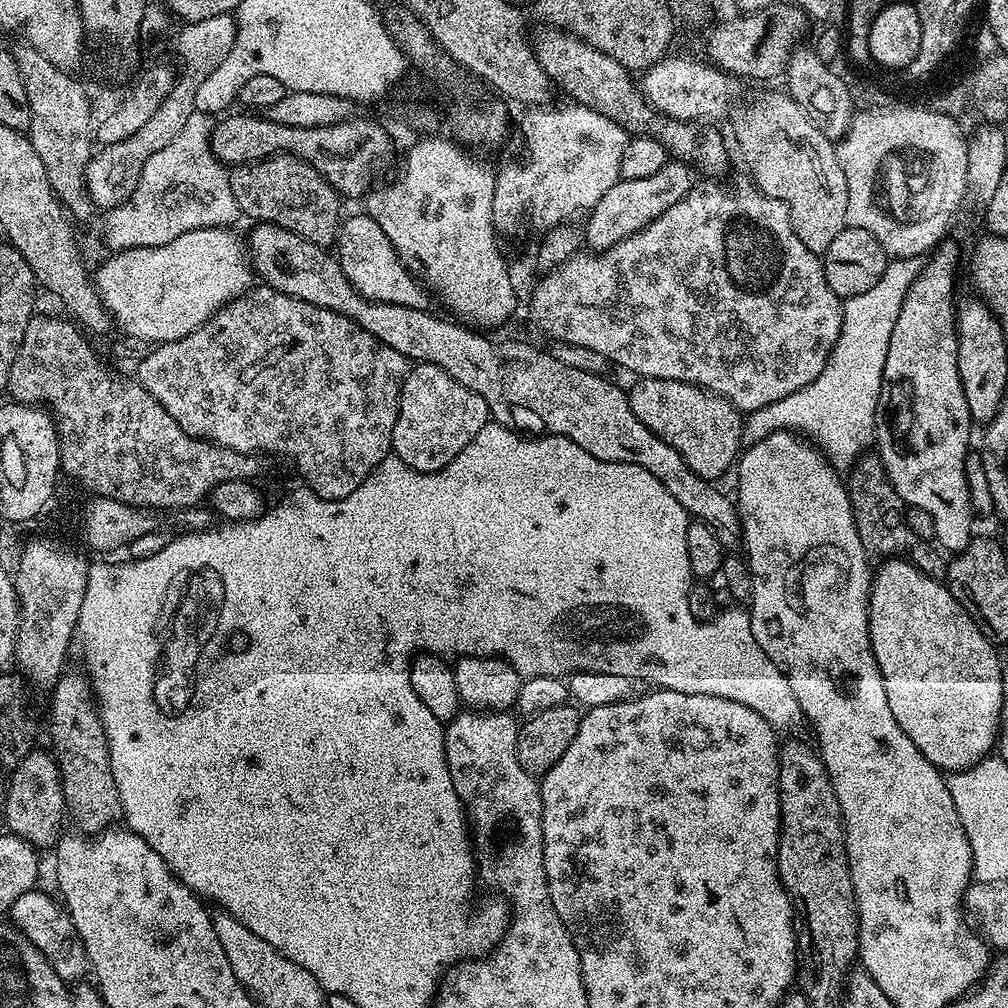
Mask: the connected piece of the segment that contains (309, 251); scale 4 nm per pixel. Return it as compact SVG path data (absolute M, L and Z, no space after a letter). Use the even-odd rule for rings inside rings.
M257 223L256 228L246 236L246 248L250 253L250 263L255 275L260 276L265 285L275 288L278 292L285 292L299 300L310 302L314 306L322 306L334 310L338 314L348 316L358 326L362 326L371 336L381 340L386 346L398 350L410 362L433 364L443 372L448 372L450 378L462 382L466 390L474 390L474 394L481 396L486 402L491 419L497 424L503 424L520 434L536 434L532 432L549 432L552 436L569 436L571 443L580 452L589 452L595 460L604 460L608 464L633 464L642 466L674 498L683 506L689 517L698 519L714 530L718 542L726 550L736 550L741 547L742 533L740 530L740 514L736 511L733 497L716 489L717 485L710 480L704 480L680 457L678 452L669 446L662 438L652 433L634 414L629 393L624 392L616 384L611 384L604 376L595 376L586 370L574 370L574 366L566 366L558 362L546 350L535 348L524 340L504 340L495 344L487 340L487 335L473 330L451 319L443 320L440 316L431 316L431 311L420 311L406 305L382 304L368 300L358 292L347 280L343 273L339 259L331 251L320 248L314 242L302 238L277 224Z

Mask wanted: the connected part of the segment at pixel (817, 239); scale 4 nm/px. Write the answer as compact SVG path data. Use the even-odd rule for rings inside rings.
M787 91L768 92L736 118L736 140L752 171L755 187L782 201L806 250L823 254L848 224L846 174L836 157L837 145L814 126L802 106Z

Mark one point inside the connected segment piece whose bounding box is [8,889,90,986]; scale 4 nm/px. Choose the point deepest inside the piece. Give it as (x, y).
(46, 925)

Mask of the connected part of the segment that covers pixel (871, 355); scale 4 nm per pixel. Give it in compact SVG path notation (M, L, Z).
M901 256L889 259L882 278L874 286L870 286L870 290L866 290L866 294L847 297L842 304L844 321L840 327L840 337L832 346L832 352L828 355L828 361L822 374L818 374L818 378L814 378L814 382L810 382L805 388L799 388L794 394L751 413L746 420L747 435L749 432L752 435L751 439L757 441L763 440L765 436L774 432L795 430L801 437L807 438L819 451L823 452L824 457L833 468L837 470L852 468L867 449L864 447L867 444L869 447L870 441L873 439L876 414L880 407L880 387L884 384L884 367L890 346L890 334L894 330L894 322L898 318L900 307L910 286L923 269L924 260L919 256Z

